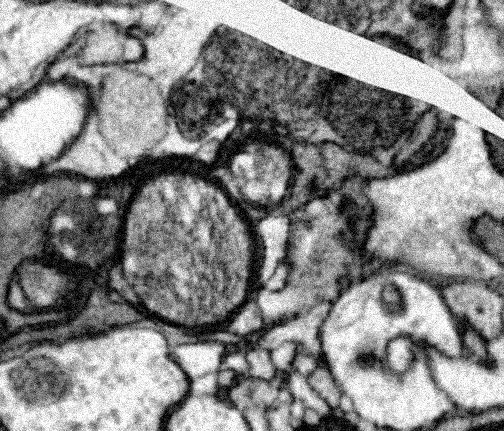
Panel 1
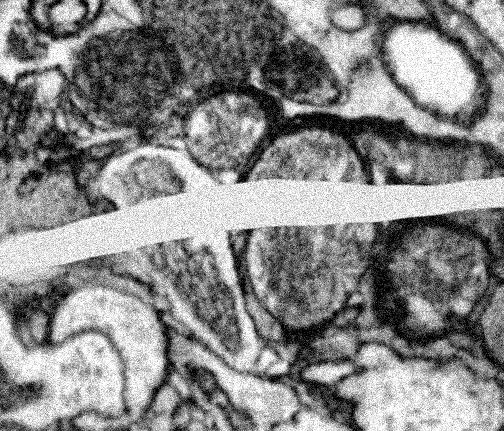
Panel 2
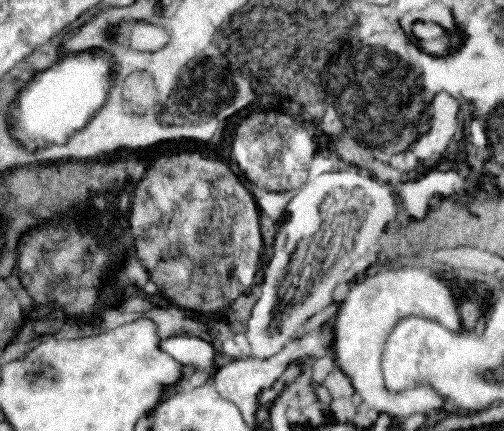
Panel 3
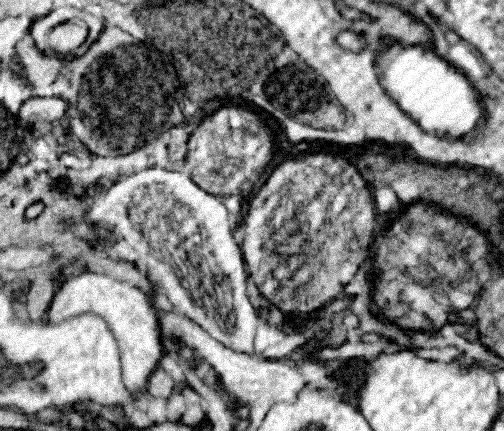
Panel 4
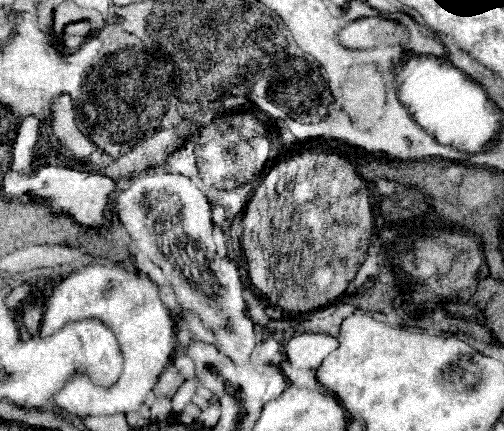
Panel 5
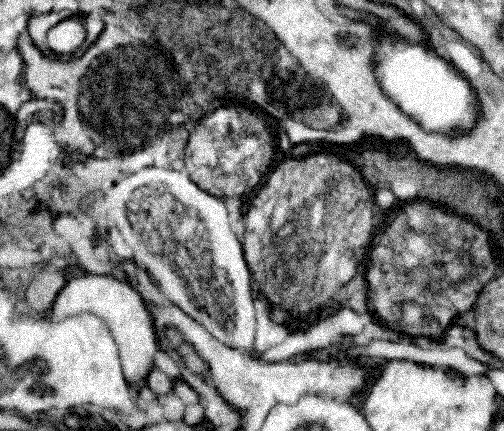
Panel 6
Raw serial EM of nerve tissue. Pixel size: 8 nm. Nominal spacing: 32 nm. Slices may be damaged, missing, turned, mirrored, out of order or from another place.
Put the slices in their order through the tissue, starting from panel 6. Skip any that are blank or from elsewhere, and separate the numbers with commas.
6, 4, 2, 3, 5, 1

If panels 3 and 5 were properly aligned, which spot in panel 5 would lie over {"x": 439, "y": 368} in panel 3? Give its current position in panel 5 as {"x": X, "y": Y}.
{"x": 64, "y": 368}

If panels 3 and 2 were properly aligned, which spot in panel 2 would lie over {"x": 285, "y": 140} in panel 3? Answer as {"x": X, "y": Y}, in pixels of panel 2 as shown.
{"x": 214, "y": 119}

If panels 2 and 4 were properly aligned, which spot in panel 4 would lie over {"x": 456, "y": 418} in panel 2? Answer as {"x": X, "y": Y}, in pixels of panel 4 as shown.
{"x": 453, "y": 401}

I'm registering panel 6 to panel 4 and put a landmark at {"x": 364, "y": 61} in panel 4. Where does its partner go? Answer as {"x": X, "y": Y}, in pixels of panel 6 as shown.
{"x": 364, "y": 61}

